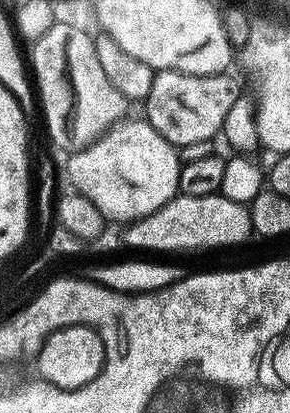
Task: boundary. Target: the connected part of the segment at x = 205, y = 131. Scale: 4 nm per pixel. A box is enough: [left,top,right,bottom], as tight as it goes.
[145,71,241,148]

